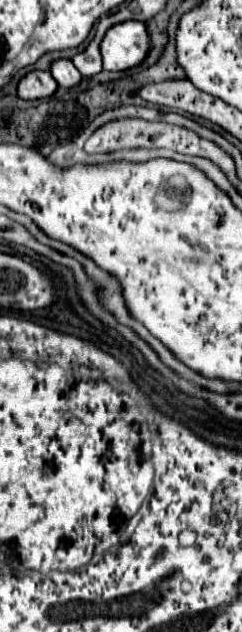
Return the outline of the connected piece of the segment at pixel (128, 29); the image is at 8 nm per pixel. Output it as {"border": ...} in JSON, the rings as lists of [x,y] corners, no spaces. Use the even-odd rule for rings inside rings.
{"border":[[[127,21],[111,27],[101,43],[103,69],[127,71],[145,61],[149,53],[149,33],[145,23]]]}

